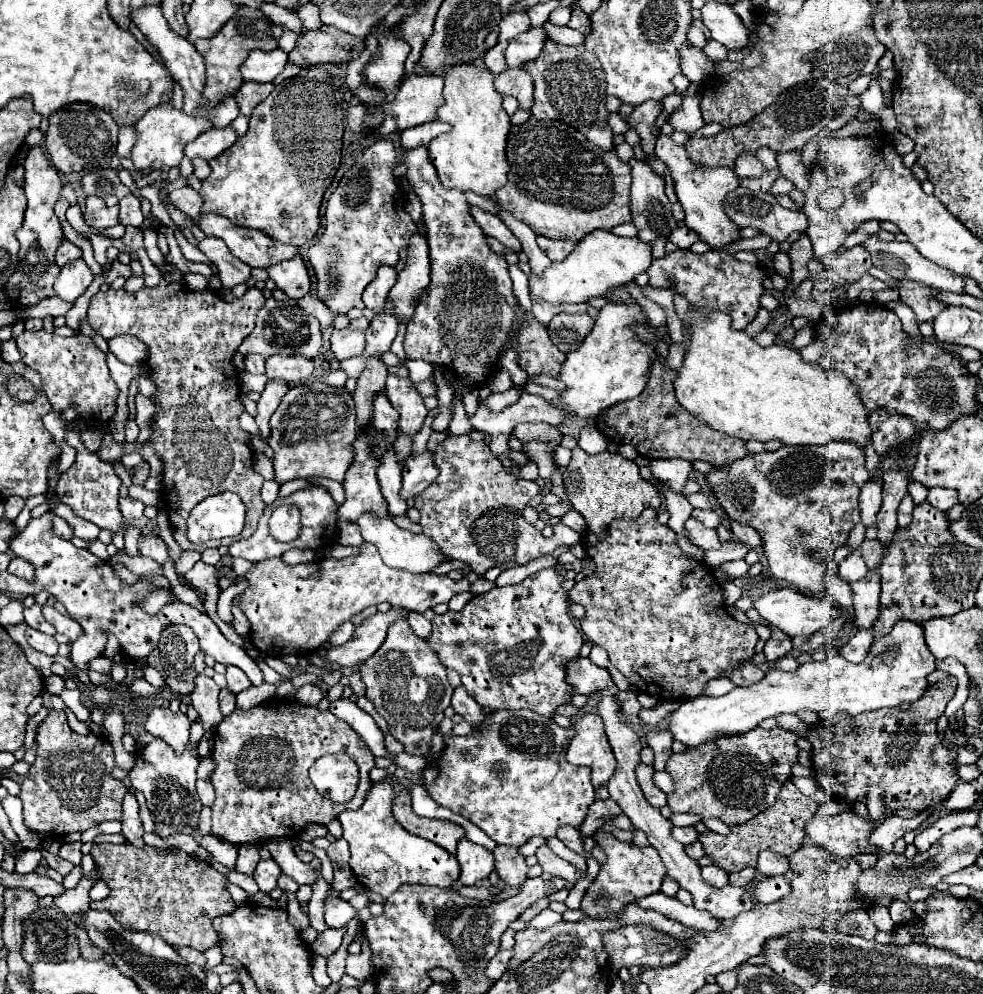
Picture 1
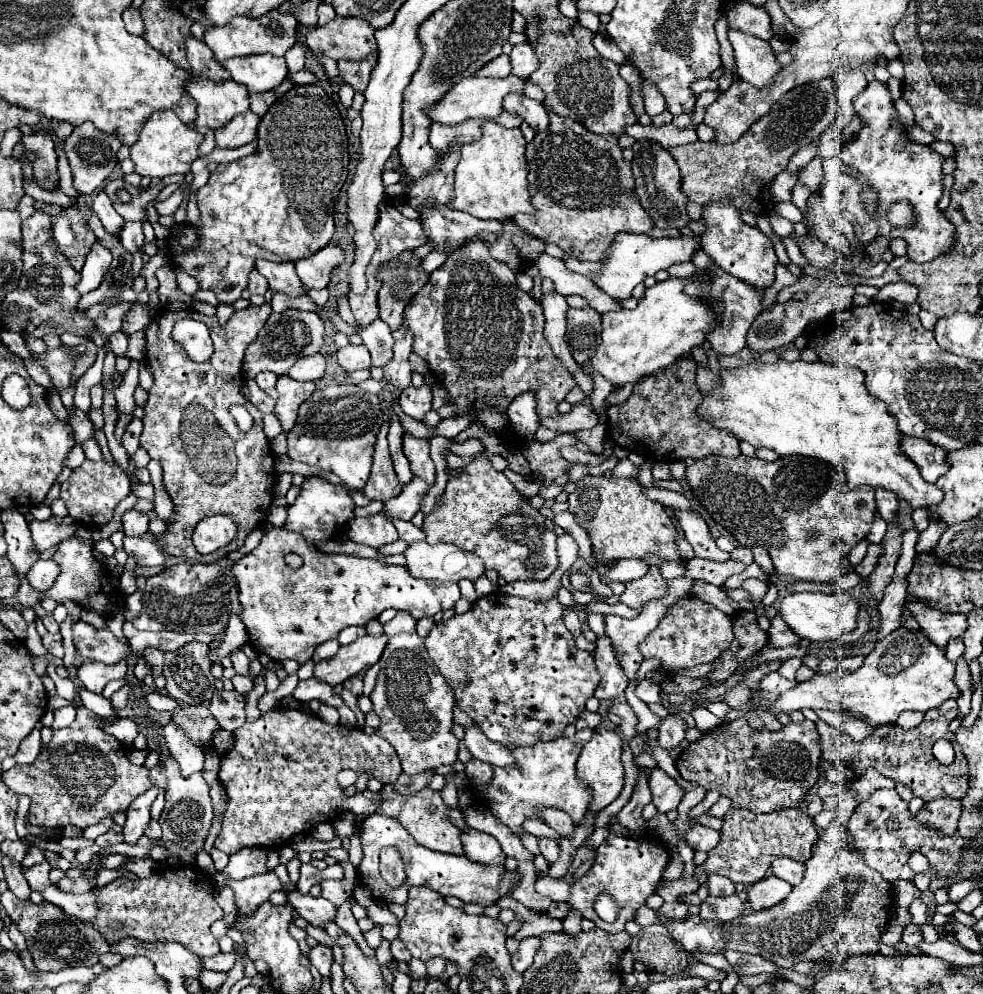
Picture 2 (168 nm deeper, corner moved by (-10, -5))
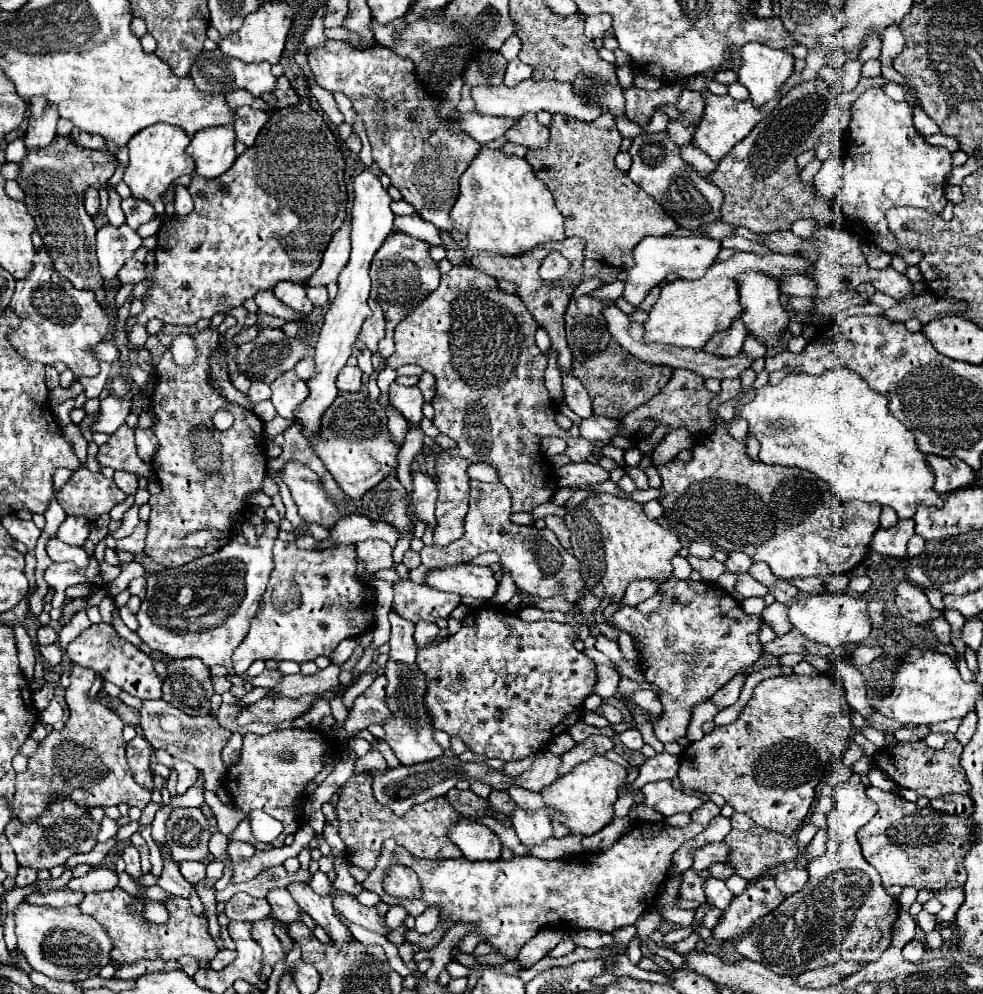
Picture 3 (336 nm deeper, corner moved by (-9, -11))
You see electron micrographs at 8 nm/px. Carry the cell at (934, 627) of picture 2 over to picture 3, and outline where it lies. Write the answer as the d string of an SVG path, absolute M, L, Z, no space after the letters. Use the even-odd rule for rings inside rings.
M907 580L899 582L895 588L895 604L901 616L905 616L907 620L919 624L919 626L927 626L929 620L933 618L943 618L943 614L935 612L925 596L925 592L913 584L909 584Z

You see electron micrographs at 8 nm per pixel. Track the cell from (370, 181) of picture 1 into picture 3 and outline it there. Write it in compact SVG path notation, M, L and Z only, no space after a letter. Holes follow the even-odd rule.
M369 300L369 306L373 310L373 320L367 320L361 328L359 340L371 350L377 352L377 344L379 340L385 336L385 318L383 318L383 310L379 308L379 304L375 300Z

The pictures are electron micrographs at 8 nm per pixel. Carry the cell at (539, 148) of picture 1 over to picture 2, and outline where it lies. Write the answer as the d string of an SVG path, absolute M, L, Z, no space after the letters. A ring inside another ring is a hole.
M556 116L550 120L548 130L538 132L526 146L526 160L530 202L536 208L536 214L516 214L512 222L544 242L554 242L570 258L598 262L618 232L648 232L652 228L652 220L644 214L644 208L636 198L630 162L624 160L618 138L600 138L598 134L584 130L580 122Z

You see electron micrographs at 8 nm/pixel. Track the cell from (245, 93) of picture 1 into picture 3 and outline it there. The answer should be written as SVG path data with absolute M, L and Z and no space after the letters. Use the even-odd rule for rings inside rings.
M279 76L277 78L277 86L275 86L275 92L269 92L269 94L263 94L261 98L271 104L271 106L277 106L277 108L287 108L287 106L295 106L299 104L299 96L295 94L295 90L291 88L289 80L285 76ZM275 94L275 96L273 96ZM277 98L277 100L275 100Z

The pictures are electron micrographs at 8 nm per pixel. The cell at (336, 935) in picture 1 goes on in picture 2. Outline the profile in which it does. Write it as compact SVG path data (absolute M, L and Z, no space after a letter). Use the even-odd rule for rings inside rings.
M322 944L316 946L316 948L312 950L310 958L312 958L312 964L318 968L318 972L320 972L322 976L330 976L330 966L332 966L334 958L332 958L332 950L330 950L328 946L322 946Z

